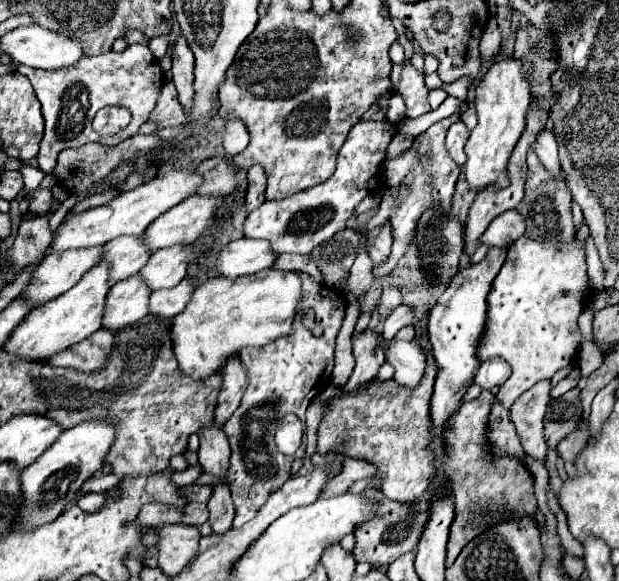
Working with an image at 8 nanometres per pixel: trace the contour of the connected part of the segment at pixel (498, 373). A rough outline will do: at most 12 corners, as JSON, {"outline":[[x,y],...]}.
{"outline":[[503,358],[485,360],[475,382],[491,390],[511,374]]}

